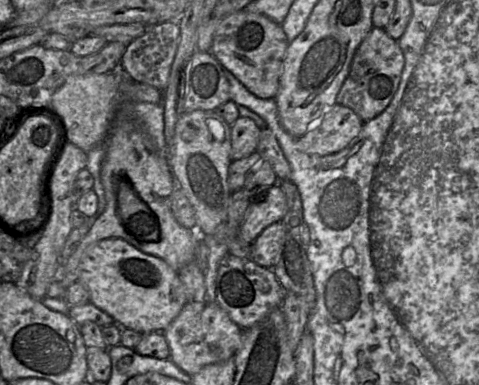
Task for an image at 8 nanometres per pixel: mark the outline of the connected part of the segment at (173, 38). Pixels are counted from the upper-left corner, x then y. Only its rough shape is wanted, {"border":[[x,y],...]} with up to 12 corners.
{"border":[[178,22],[148,26],[121,66],[164,91],[178,48]]}

